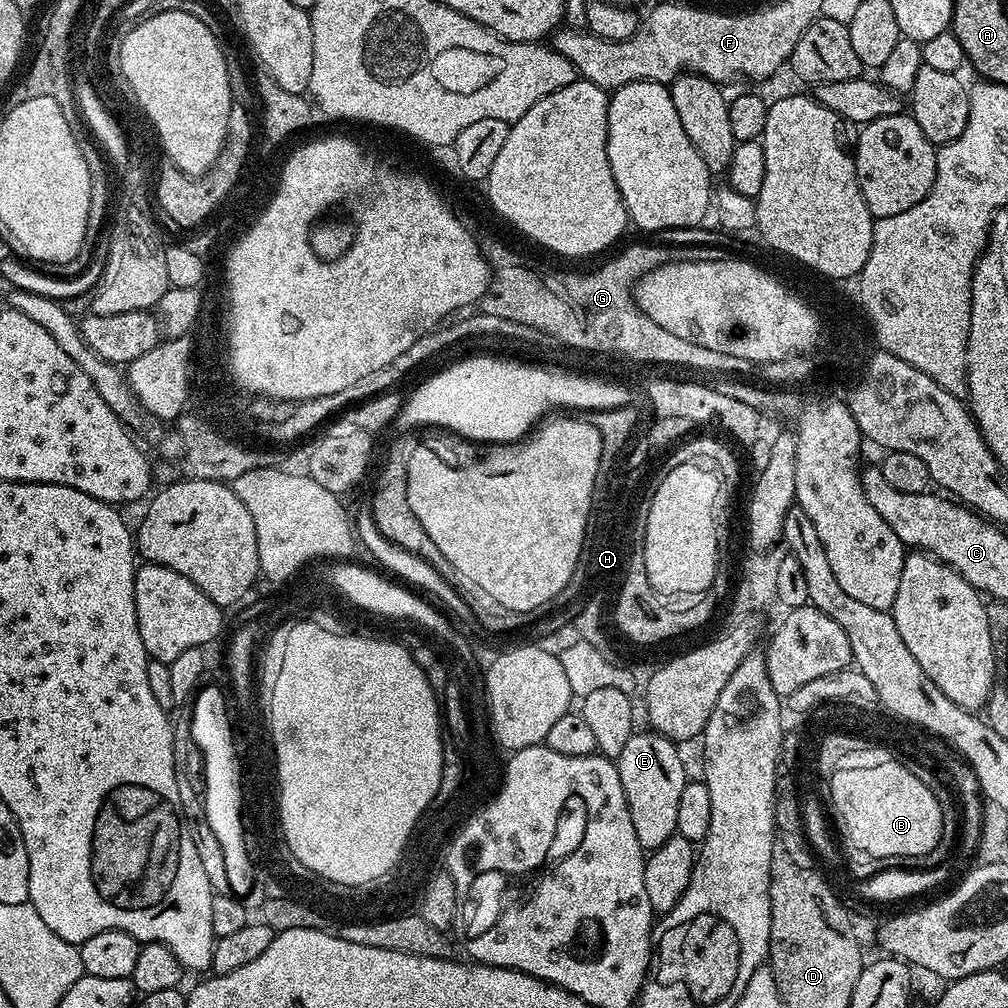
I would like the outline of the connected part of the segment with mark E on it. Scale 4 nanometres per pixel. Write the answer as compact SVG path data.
M643 731L632 735L622 754L615 757L614 763L626 794L630 822L634 822L634 834L638 834L641 848L651 850L677 835L678 802L682 799L686 777L684 760L676 749L679 747L659 732Z

